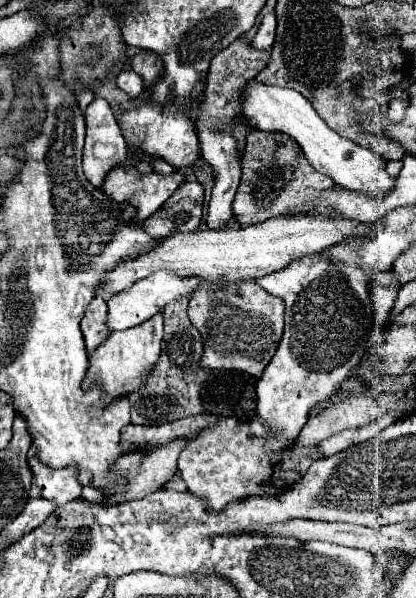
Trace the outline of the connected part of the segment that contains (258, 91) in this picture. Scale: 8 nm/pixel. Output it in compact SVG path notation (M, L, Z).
M253 80L247 84L243 92L241 114L257 130L283 132L291 136L301 146L309 164L317 172L327 174L339 188L345 188L363 196L371 196L371 198L385 198L395 188L395 178L387 174L385 160L381 156L377 156L373 150L355 146L355 142L339 136L329 126L325 126L325 122L317 116L317 112L311 108L307 98L303 98L295 90L265 86Z

